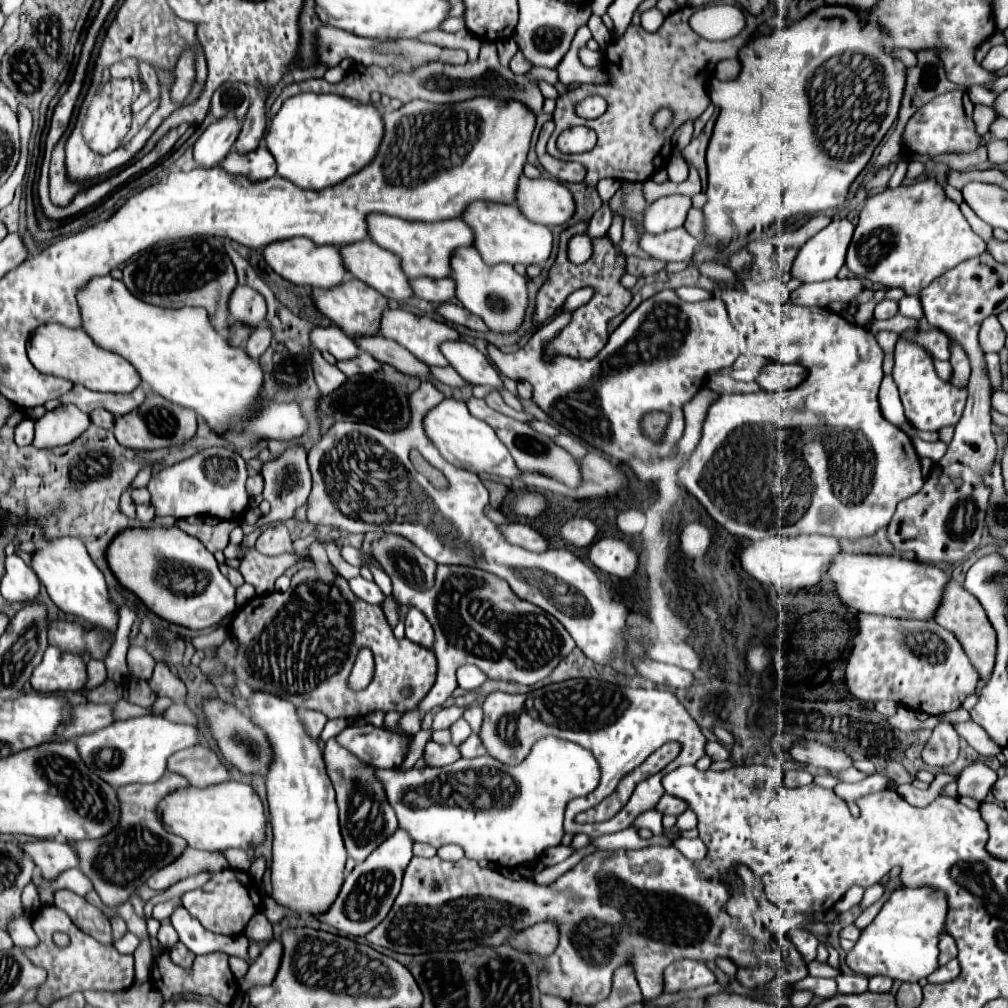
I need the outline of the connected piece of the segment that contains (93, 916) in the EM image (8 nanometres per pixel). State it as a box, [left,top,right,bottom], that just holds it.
[56,890,112,944]

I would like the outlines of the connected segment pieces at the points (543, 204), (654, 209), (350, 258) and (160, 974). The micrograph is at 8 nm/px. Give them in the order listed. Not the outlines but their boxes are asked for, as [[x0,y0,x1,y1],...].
[[516,176,574,226],[642,196,692,234],[340,238,414,302],[150,952,238,1004]]

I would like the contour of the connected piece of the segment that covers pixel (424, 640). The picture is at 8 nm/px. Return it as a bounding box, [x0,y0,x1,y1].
[406,608,434,649]

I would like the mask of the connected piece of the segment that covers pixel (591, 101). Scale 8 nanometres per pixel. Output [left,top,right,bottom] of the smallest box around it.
[576,96,606,118]

